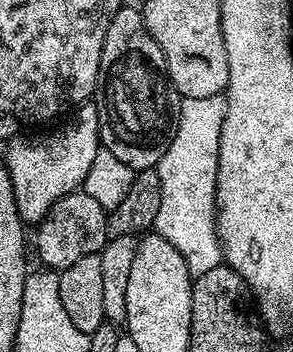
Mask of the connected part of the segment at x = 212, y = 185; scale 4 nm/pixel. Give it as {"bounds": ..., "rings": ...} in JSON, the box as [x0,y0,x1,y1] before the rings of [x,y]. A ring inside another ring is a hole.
{"bounds":[153,95,226,277],"rings":[[[225,95],[213,96],[212,98],[185,98],[177,105],[176,123],[174,125],[174,137],[168,146],[168,150],[160,158],[160,162],[156,165],[156,171],[160,178],[160,211],[156,213],[156,222],[153,231],[159,236],[168,238],[168,242],[172,242],[172,246],[176,246],[176,251],[180,254],[180,258],[184,258],[184,266],[188,266],[191,277],[199,276],[212,270],[217,264],[223,263],[222,247],[218,241],[218,203],[216,202],[216,178],[218,177],[218,155],[220,154],[220,126],[224,122],[224,114],[226,113]]]}

